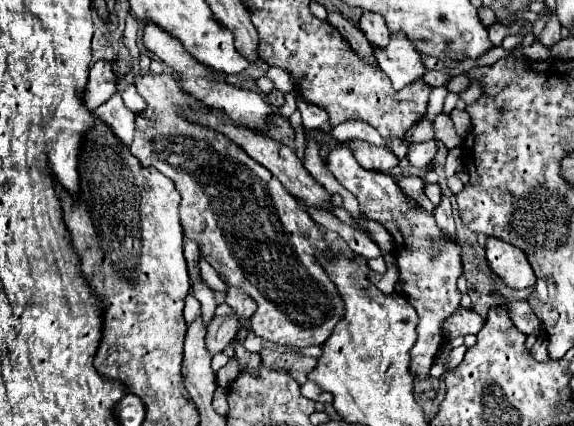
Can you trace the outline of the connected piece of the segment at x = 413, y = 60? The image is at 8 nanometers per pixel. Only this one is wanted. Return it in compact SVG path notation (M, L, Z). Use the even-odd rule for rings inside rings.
M393 35L391 43L383 51L375 49L375 57L377 65L391 79L397 91L415 79L421 79L425 73L421 55L411 47L411 43L407 43L405 35Z

